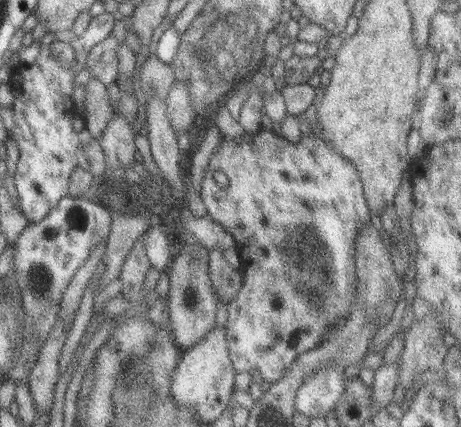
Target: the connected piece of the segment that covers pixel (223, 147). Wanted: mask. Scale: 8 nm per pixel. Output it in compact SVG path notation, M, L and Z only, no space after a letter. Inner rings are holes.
M262 126L257 128L257 131L251 131L251 133L243 132L243 135L237 137L237 139L220 138L217 147L214 148L213 153L209 157L204 171L205 174L200 184L200 199L206 214L233 237L235 244L241 248L241 250L236 251L236 254L239 254L239 258L245 262L240 290L226 304L227 319L224 329L228 357L235 372L247 372L247 374L250 374L250 372L255 370L259 372L264 386L266 386L279 380L299 354L311 350L313 347L324 342L326 336L334 332L339 323L347 320L347 317L351 314L351 305L357 303L354 300L357 294L354 264L355 235L357 235L357 230L361 229L366 222L369 222L367 205L362 195L361 181L359 181L357 170L351 165L351 161L341 157L331 145L321 141L317 134L302 134L299 140L291 142L285 139L285 137L275 134L273 131L267 131ZM215 170L225 174L225 178L227 178L227 186L225 188L218 186L213 180L211 173L215 172Z

